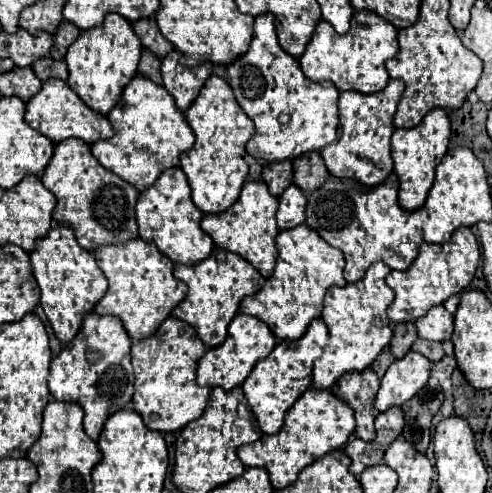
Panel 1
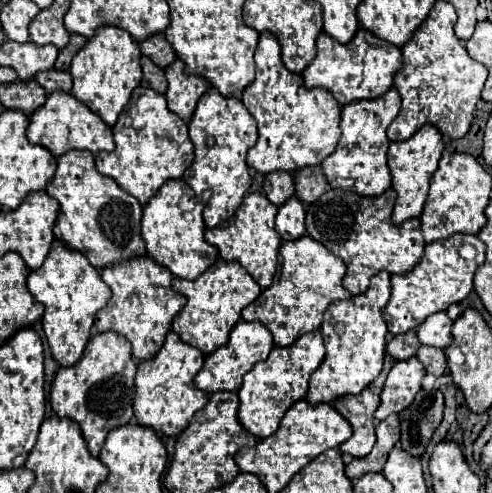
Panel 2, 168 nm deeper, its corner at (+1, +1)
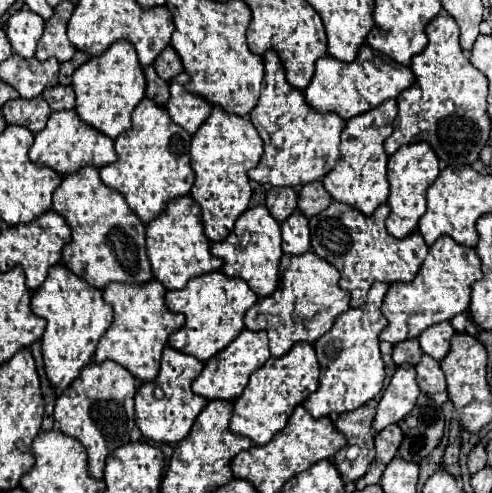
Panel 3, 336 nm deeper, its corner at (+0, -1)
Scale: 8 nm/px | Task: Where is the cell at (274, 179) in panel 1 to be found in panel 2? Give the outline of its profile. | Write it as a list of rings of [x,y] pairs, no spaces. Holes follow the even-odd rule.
[[[273,172],[273,174],[267,174],[265,180],[263,180],[263,190],[265,190],[267,198],[275,206],[281,206],[287,198],[291,198],[295,194],[293,176],[289,172]]]

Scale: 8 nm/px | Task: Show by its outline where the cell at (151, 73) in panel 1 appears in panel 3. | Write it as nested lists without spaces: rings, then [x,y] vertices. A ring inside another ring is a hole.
[[[146,66],[144,74],[146,74],[146,82],[148,82],[148,86],[146,86],[146,98],[154,100],[156,104],[166,104],[168,98],[170,98],[168,82],[162,80],[152,66]]]

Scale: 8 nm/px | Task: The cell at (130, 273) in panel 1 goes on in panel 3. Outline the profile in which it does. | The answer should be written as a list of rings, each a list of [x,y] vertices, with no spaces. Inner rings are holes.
[[[152,280],[144,286],[130,286],[112,282],[104,288],[104,300],[114,308],[114,320],[108,332],[100,338],[94,362],[102,364],[104,360],[114,360],[122,364],[134,378],[140,382],[154,382],[160,368],[160,356],[168,342],[168,336],[182,328],[184,316],[168,312],[164,304],[164,286],[158,280]]]

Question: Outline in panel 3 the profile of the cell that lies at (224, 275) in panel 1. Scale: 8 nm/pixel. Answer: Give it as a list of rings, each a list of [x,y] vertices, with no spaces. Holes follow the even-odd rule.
[[[210,272],[206,276],[192,278],[182,290],[166,292],[164,300],[170,312],[186,316],[184,326],[168,338],[168,346],[206,362],[244,330],[244,314],[258,300],[258,296],[244,280],[228,278],[222,272]]]

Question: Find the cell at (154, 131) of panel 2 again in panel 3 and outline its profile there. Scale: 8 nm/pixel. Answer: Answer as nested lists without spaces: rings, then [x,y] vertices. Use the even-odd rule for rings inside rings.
[[[144,98],[134,114],[132,128],[118,136],[116,152],[118,160],[100,170],[100,178],[108,188],[114,188],[126,198],[130,210],[148,224],[158,218],[166,204],[178,196],[186,196],[194,184],[194,172],[190,166],[190,134],[174,124],[164,106]]]

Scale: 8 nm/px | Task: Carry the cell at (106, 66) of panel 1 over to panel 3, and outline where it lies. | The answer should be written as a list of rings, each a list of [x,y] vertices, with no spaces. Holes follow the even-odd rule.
[[[118,40],[104,54],[90,58],[74,72],[72,88],[76,92],[76,114],[80,116],[80,120],[116,140],[122,132],[132,128],[132,110],[138,106],[146,92],[144,70],[138,62],[134,46],[126,40]]]

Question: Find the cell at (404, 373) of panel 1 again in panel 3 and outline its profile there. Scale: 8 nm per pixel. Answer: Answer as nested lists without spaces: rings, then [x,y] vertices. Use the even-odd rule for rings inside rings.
[[[410,364],[398,366],[388,388],[382,394],[382,400],[378,402],[376,416],[372,422],[374,432],[382,432],[388,424],[400,422],[404,416],[408,416],[416,404],[418,394],[420,394],[420,390],[416,384],[414,366],[410,366]]]

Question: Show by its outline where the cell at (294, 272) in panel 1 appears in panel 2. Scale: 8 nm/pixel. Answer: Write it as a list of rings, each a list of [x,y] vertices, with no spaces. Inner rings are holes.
[[[297,238],[297,242],[281,242],[279,268],[273,284],[265,288],[255,302],[241,312],[243,320],[257,320],[269,328],[277,346],[289,346],[307,332],[313,332],[323,322],[323,312],[333,300],[345,300],[351,294],[343,288],[345,262],[329,252],[321,242],[309,238]]]

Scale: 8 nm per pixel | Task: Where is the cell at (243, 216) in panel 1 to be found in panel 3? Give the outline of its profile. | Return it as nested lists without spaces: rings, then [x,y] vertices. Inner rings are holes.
[[[256,206],[246,210],[238,220],[234,230],[224,242],[214,242],[210,246],[212,256],[222,258],[222,272],[230,278],[242,278],[260,298],[270,296],[278,286],[278,264],[282,258],[282,236],[280,224],[272,218],[266,206]]]

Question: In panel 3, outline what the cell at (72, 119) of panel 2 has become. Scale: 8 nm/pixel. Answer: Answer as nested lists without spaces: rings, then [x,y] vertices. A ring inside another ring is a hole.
[[[62,110],[62,112],[52,112],[46,128],[34,136],[34,144],[30,148],[30,160],[34,160],[36,164],[44,164],[46,168],[54,168],[54,172],[58,172],[60,176],[68,176],[84,166],[102,168],[106,164],[112,164],[116,160],[116,150],[112,138],[84,124],[74,110]]]

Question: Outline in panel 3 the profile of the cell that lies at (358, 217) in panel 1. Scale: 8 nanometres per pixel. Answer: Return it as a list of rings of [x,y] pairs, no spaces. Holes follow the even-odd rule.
[[[332,202],[324,212],[320,212],[310,220],[310,232],[312,232],[310,250],[322,260],[330,262],[340,272],[338,284],[340,288],[350,292],[352,308],[358,308],[366,302],[370,286],[378,280],[386,284],[410,282],[428,254],[428,246],[418,232],[408,236],[406,240],[398,240],[386,232],[384,222],[388,218],[388,212],[390,212],[388,204],[382,204],[376,208],[372,216],[364,216],[346,204]]]

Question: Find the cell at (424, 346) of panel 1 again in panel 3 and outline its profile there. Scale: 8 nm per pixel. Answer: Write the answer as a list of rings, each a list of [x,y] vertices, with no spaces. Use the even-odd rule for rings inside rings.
[[[426,354],[422,356],[422,360],[416,366],[416,382],[418,382],[422,394],[446,392],[446,380],[440,370],[440,362]]]

